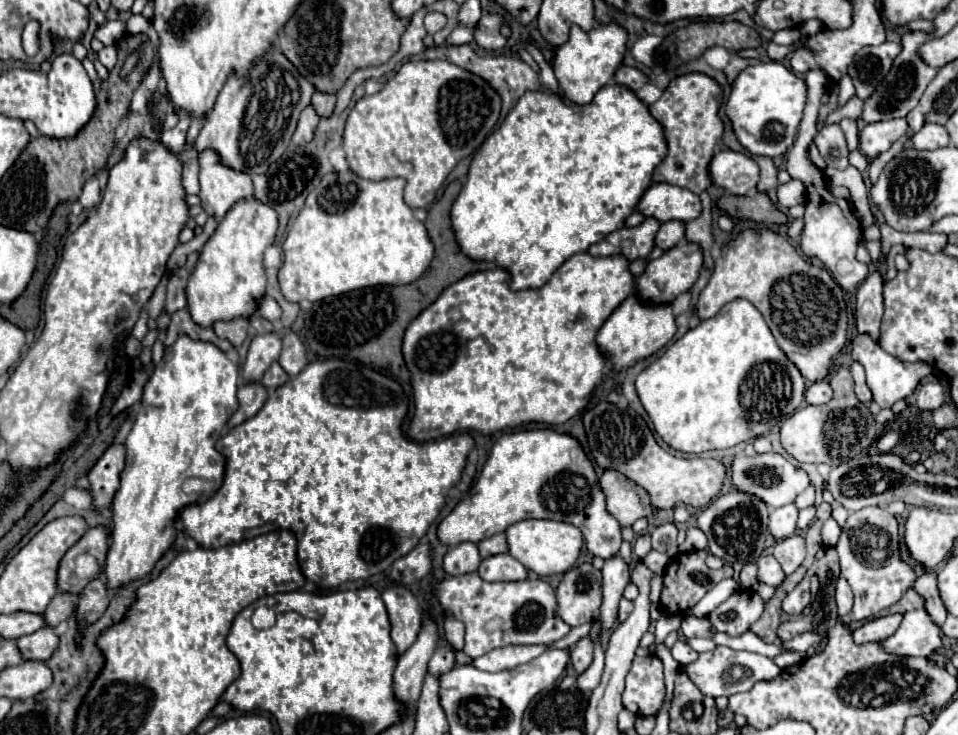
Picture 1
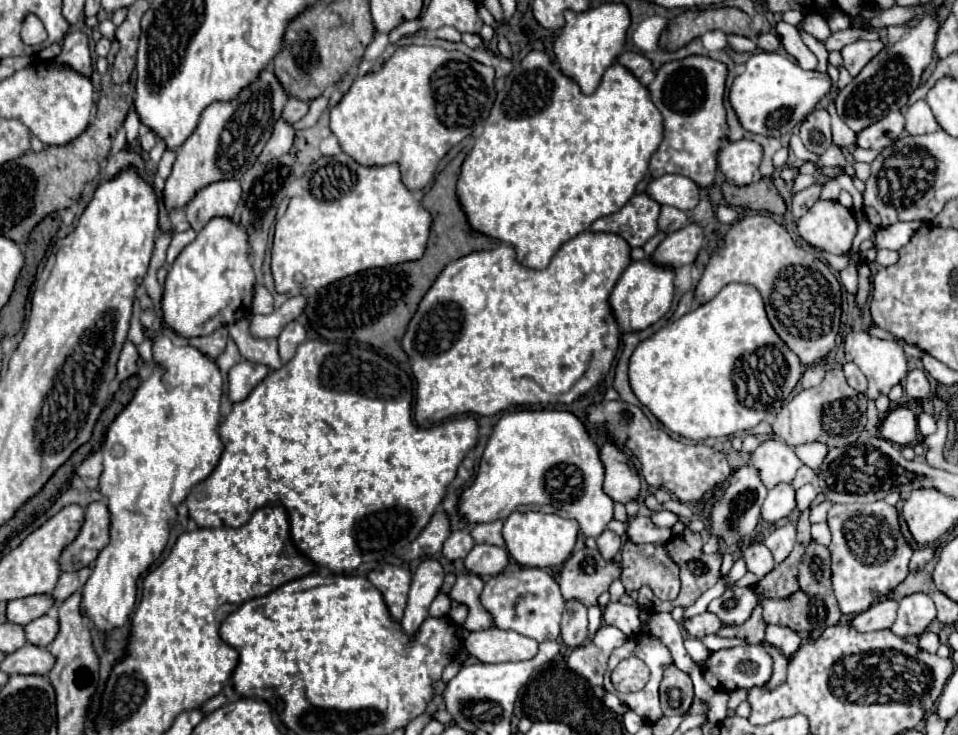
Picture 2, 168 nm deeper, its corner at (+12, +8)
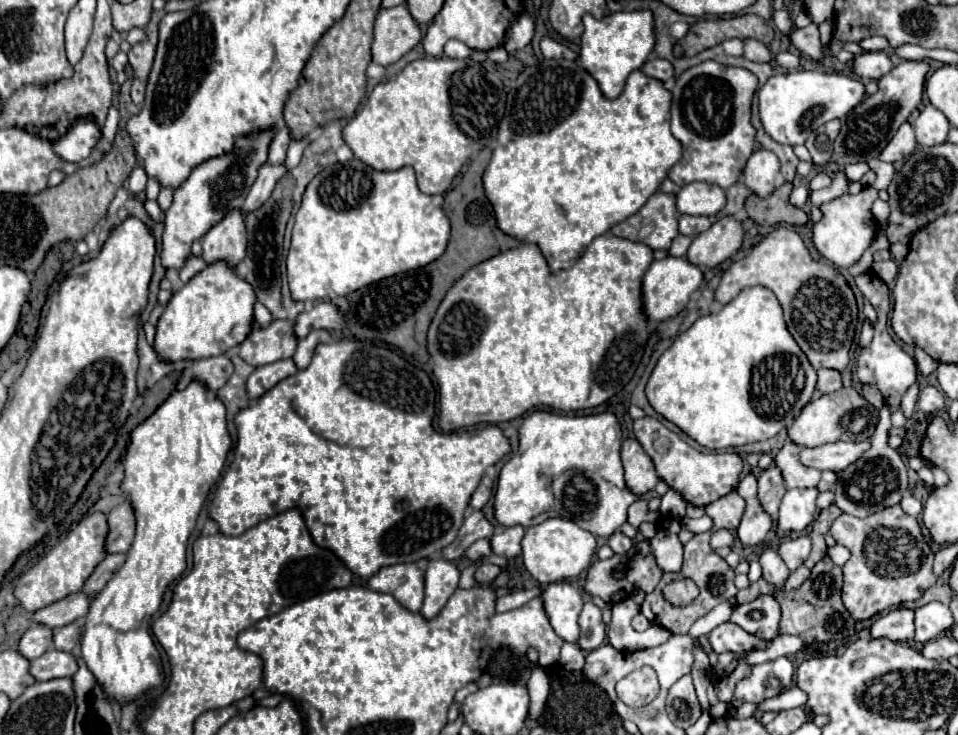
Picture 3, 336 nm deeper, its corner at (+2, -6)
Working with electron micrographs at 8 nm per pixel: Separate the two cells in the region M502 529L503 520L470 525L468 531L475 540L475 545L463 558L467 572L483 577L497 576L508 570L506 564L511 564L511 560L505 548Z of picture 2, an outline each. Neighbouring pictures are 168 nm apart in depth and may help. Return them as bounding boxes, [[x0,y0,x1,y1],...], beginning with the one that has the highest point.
[[468,520,505,548],[463,544,511,577]]

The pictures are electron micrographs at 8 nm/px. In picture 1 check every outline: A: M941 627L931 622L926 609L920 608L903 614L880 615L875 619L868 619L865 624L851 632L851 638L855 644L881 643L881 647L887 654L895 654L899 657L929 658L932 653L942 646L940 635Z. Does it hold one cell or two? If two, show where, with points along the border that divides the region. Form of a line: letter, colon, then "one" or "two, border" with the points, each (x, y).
A: two, border (903, 615), (897, 628), (881, 643)

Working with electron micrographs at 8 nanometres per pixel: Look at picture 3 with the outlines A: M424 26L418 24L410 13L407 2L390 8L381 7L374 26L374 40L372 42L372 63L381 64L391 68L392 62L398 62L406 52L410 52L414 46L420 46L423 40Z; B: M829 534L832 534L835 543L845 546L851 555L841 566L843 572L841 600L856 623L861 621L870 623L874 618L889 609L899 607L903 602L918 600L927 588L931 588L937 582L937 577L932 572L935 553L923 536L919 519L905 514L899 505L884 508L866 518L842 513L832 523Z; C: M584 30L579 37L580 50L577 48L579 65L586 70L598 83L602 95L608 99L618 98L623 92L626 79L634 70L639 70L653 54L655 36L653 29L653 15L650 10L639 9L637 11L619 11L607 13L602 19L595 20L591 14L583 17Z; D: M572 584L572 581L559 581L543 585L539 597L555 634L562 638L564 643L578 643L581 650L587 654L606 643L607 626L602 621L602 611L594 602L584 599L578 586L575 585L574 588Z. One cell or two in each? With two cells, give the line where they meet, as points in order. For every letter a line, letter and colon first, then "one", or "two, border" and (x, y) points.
A: one
B: one
C: one
D: two, border (586, 600), (577, 615), (576, 621), (579, 630), (577, 642)

